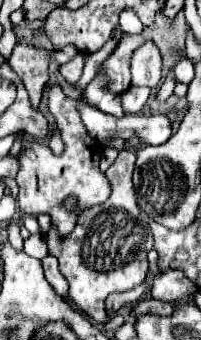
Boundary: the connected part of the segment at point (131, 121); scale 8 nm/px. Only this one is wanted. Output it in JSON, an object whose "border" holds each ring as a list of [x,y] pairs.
{"border":[[[83,99],[79,101],[79,111],[87,133],[97,141],[117,137],[123,141],[141,139],[147,145],[163,145],[171,137],[171,121],[167,115],[113,117],[89,107]]]}

